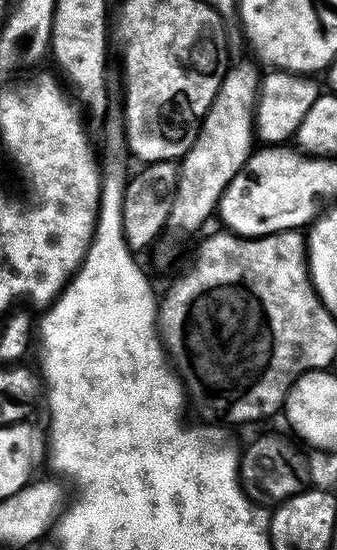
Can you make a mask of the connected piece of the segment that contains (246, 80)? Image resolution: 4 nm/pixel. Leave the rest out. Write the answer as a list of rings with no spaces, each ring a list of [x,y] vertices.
[[[241,62],[230,67],[222,80],[220,94],[213,103],[212,110],[205,117],[196,147],[182,163],[177,192],[173,198],[170,227],[183,232],[195,232],[207,222],[207,218],[218,211],[221,198],[229,184],[244,169],[252,156],[256,135],[256,109],[261,92],[261,74],[249,62]]]

